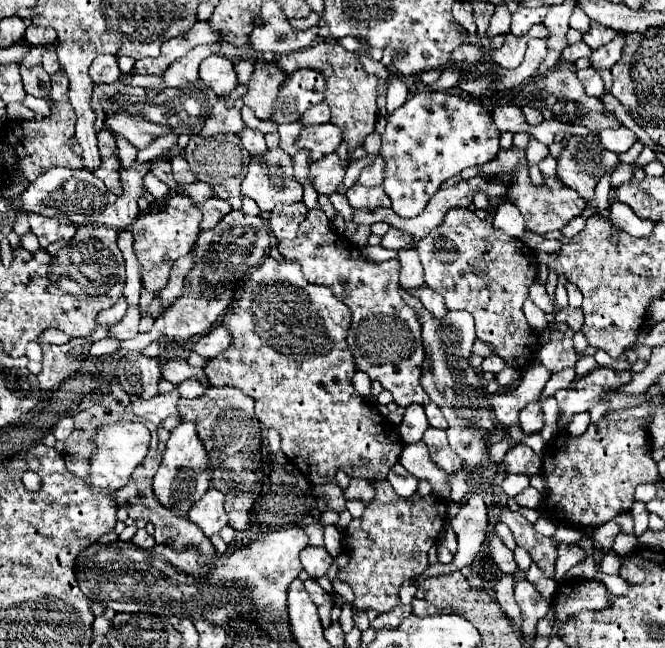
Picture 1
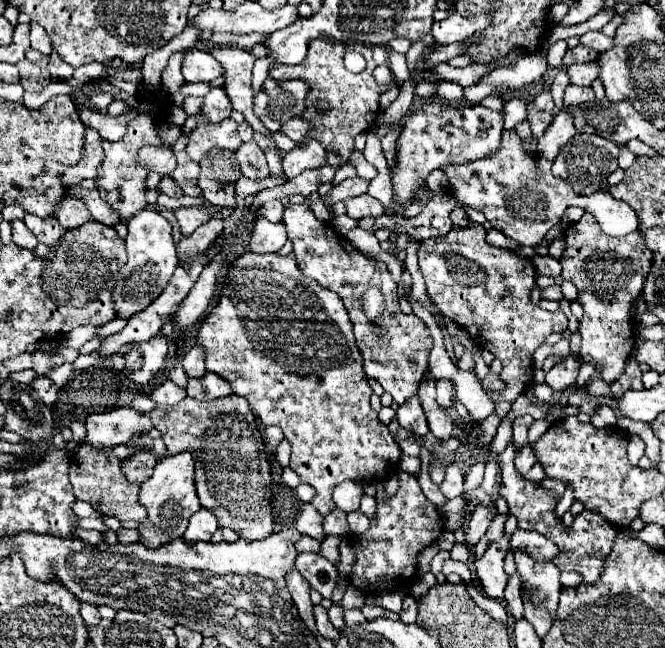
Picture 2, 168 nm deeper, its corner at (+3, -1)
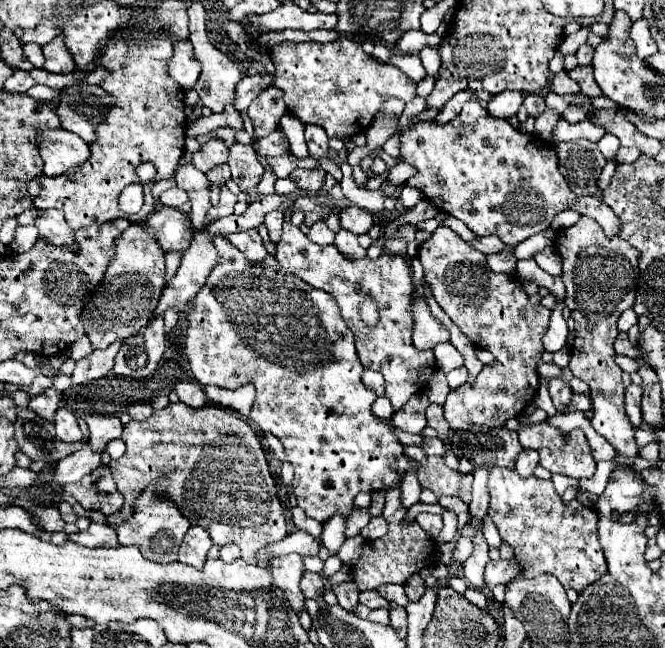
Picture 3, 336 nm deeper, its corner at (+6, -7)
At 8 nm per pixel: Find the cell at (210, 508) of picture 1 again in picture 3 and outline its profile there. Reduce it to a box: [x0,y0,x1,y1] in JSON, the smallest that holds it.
[178,525,212,569]

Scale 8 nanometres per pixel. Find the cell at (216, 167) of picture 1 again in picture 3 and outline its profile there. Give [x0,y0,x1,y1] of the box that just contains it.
[206,163,230,189]

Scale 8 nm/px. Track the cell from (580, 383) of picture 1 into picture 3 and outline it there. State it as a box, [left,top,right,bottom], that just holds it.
[626,385,642,425]

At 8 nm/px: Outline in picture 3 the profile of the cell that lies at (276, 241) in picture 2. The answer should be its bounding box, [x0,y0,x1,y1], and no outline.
[228,229,268,263]

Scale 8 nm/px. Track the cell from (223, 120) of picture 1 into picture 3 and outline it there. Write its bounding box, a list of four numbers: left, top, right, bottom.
[192,139,228,171]

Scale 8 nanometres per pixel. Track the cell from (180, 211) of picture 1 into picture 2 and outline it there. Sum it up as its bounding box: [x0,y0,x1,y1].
[111,209,179,319]

